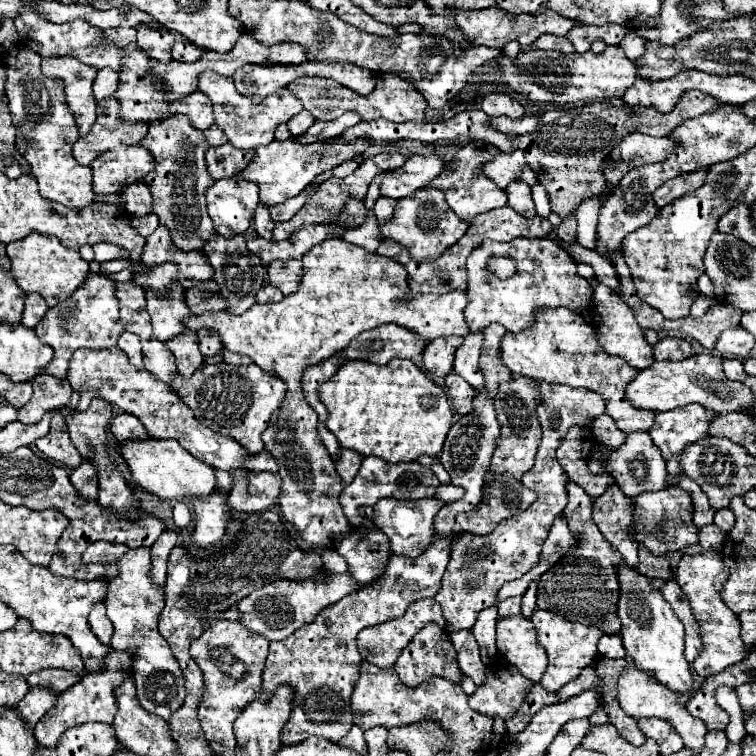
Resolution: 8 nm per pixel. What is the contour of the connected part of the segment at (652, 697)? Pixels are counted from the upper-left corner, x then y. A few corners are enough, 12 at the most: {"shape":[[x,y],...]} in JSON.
{"shape":[[631,660],[617,700],[635,720],[661,718],[699,754],[707,728]]}

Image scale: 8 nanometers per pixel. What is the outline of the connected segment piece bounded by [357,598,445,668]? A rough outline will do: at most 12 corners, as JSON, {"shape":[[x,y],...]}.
{"shape":[[433,598],[357,634],[363,660],[393,668],[427,624],[445,626]]}

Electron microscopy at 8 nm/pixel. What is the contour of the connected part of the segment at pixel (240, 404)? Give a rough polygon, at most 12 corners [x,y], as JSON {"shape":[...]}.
{"shape":[[199,366],[175,376],[203,426],[251,454],[285,396],[259,366]]}

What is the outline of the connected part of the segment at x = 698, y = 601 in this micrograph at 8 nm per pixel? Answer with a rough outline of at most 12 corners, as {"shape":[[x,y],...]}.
{"shape":[[715,550],[685,554],[675,580],[699,622],[701,678],[741,662],[739,616],[721,600]]}

